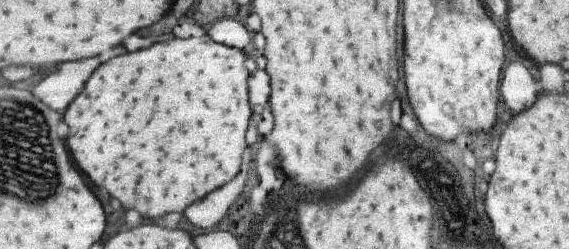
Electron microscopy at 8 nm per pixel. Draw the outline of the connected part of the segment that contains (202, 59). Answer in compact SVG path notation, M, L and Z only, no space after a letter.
M205 34L199 39L171 39L165 43L157 43L151 49L137 51L137 53L127 53L123 57L115 57L101 65L93 77L89 79L87 87L83 93L75 99L75 103L67 109L65 121L69 123L69 149L73 151L73 157L77 165L87 173L87 177L93 177L93 183L97 187L103 187L111 193L111 197L117 197L125 209L135 209L139 211L145 219L159 219L169 213L183 213L189 205L195 201L201 201L207 197L211 191L227 185L233 181L243 165L243 155L247 149L247 129L251 121L251 103L249 103L249 71L245 67L247 55L244 50L238 47L227 47L213 41L209 35Z

